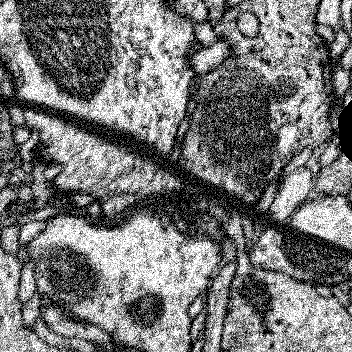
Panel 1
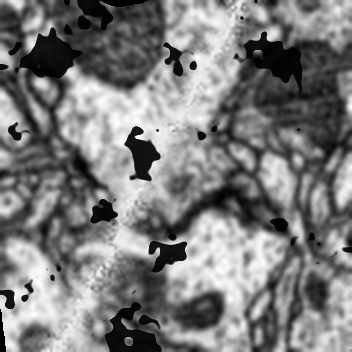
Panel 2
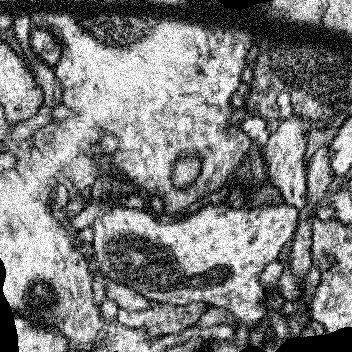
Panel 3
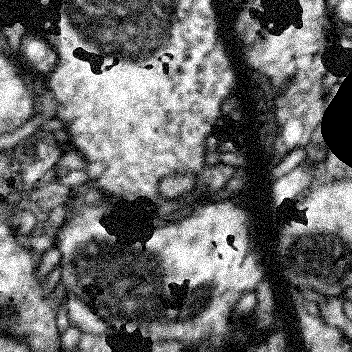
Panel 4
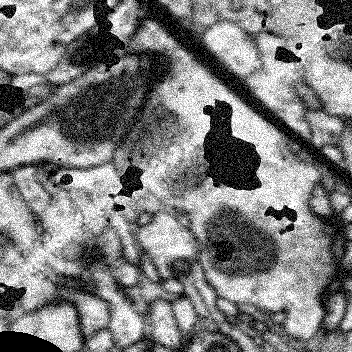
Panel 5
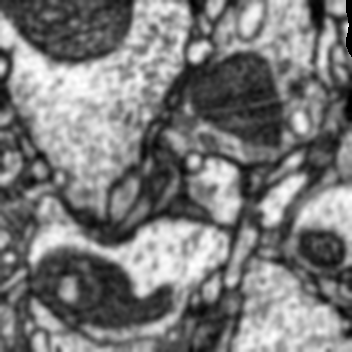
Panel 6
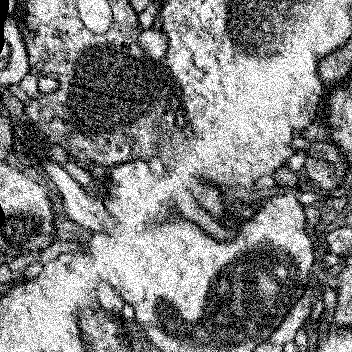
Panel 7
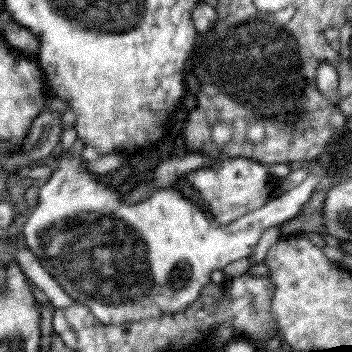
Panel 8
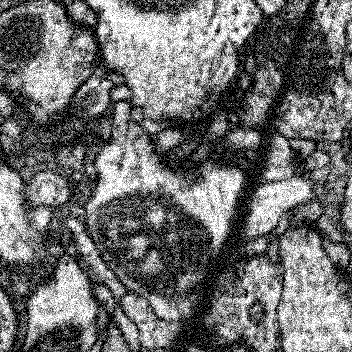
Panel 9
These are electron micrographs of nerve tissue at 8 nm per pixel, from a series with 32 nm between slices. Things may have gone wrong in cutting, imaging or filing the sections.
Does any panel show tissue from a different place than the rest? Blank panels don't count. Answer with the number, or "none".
5

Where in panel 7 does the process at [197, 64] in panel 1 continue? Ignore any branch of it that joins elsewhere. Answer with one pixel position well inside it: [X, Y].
[152, 43]

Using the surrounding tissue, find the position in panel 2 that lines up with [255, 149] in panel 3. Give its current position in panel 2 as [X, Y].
[241, 169]

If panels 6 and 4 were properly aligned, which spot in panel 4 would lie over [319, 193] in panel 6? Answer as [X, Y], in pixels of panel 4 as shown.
[317, 193]

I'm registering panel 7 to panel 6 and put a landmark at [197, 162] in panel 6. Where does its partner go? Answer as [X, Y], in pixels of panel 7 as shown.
[152, 167]

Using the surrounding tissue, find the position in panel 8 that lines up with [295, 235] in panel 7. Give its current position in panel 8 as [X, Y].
[47, 210]

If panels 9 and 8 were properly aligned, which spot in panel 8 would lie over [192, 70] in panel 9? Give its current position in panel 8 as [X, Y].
[136, 91]

